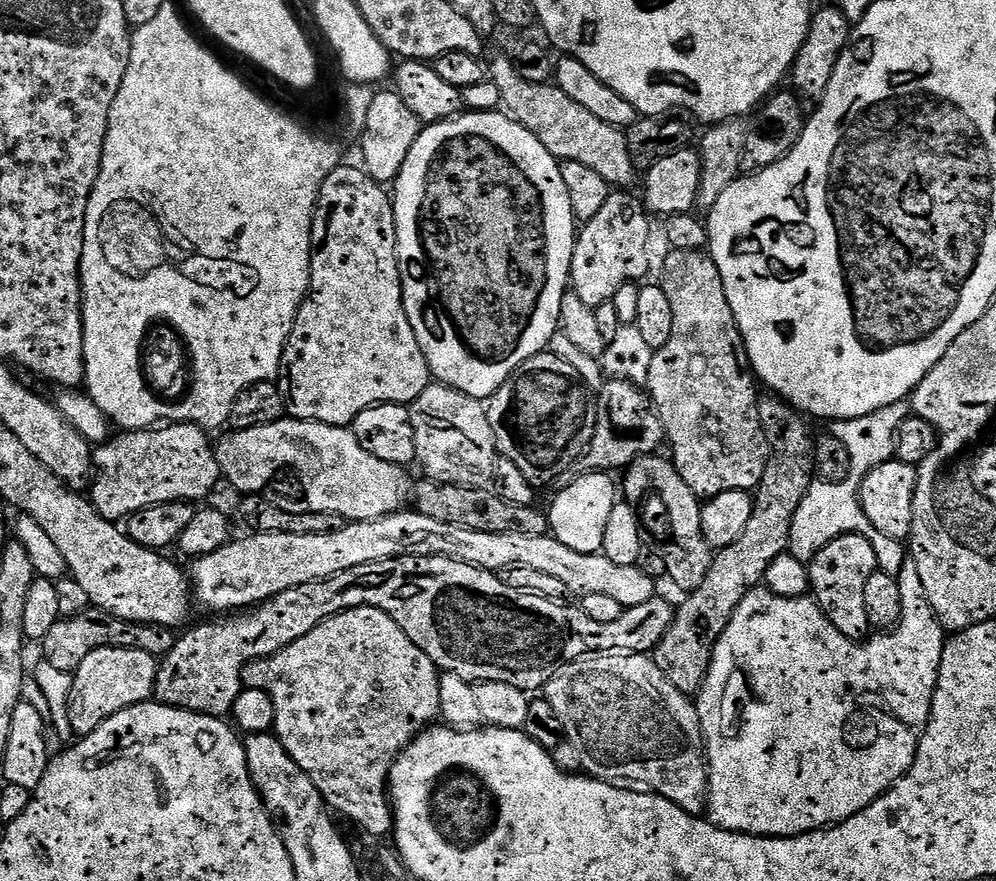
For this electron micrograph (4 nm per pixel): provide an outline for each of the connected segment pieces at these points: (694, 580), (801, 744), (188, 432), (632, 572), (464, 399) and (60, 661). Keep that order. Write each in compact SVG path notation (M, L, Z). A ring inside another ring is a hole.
M650 453L632 461L624 472L622 480L622 496L625 503L633 506L641 505L651 494L663 500L667 508L667 520L670 524L670 537L659 545L659 552L665 559L667 579L682 594L693 592L702 584L712 565L714 549L704 536L701 510L701 497L696 496L690 486L683 481L677 468L669 457Z
M910 558L902 566L900 576L902 618L895 628L881 631L876 637L873 635L863 642L846 638L846 634L842 634L842 630L838 630L838 626L826 618L820 603L808 594L777 594L771 588L761 586L752 588L750 594L738 602L738 610L734 610L730 626L726 626L722 638L716 643L708 676L694 700L704 731L704 751L708 761L706 812L712 823L731 832L745 832L747 836L801 836L804 832L817 832L819 828L841 824L843 820L849 820L854 814L866 810L866 806L873 804L908 773L932 713L946 629L938 622L930 606L930 598L926 598L918 566L914 566Z
M168 422L163 426L124 430L116 435L105 440L92 454L94 475L90 480L90 499L98 514L102 514L102 518L124 522L138 510L155 504L175 500L204 502L200 500L206 499L215 490L216 483L221 483L222 477L213 441L208 441L209 433L198 424Z
M415 510L391 512L389 516L383 516L377 520L348 522L345 523L342 530L338 530L334 534L286 534L285 532L257 532L255 534L248 534L245 540L233 539L225 548L218 549L214 554L206 554L193 559L191 561L192 568L190 567L190 584L194 589L195 599L197 596L206 607L213 608L214 611L218 612L216 614L232 614L237 610L248 610L257 604L264 603L265 600L271 600L273 596L282 594L294 586L302 586L306 582L314 582L315 580L328 580L334 574L342 574L342 570L350 570L354 566L366 566L370 562L382 562L383 560L393 560L403 556L445 556L451 560L466 562L470 566L478 566L479 568L484 568L487 572L495 572L497 574L503 568L509 568L510 566L530 566L530 570L542 570L542 574L550 574L554 578L559 578L568 588L569 593L576 595L577 592L577 597L583 598L586 594L607 594L608 597L615 598L625 609L642 606L642 602L650 602L652 597L657 595L658 592L658 588L656 588L657 581L650 574L646 574L639 566L618 566L615 562L610 562L610 558L606 558L603 551L582 554L578 550L570 550L570 546L562 546L562 542L558 542L555 536L551 534L543 536L538 534L485 534L483 530L466 530L462 526L450 526L446 522L434 522L434 518L426 518L426 514Z
M432 382L426 390L422 390L420 397L410 406L410 411L414 426L416 460L424 467L423 475L427 479L435 480L437 484L457 484L463 488L482 488L492 484L498 453L494 430L488 421L488 409L481 401L445 384Z
M87 610L74 617L56 619L54 626L50 626L50 634L46 634L46 638L42 641L43 659L58 670L73 673L78 666L82 666L86 654L99 648L146 650L146 654L163 658L170 650L174 650L177 639L177 633L173 629L161 624L135 624L112 616L108 612Z

